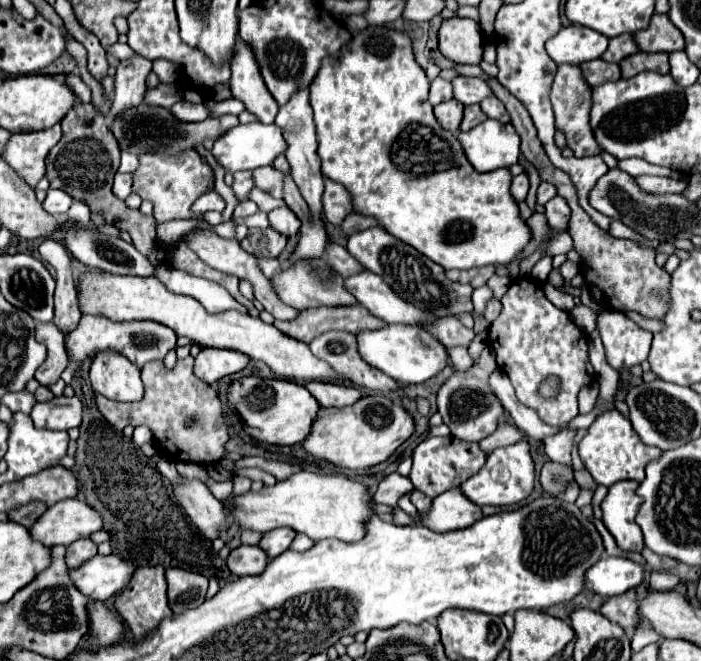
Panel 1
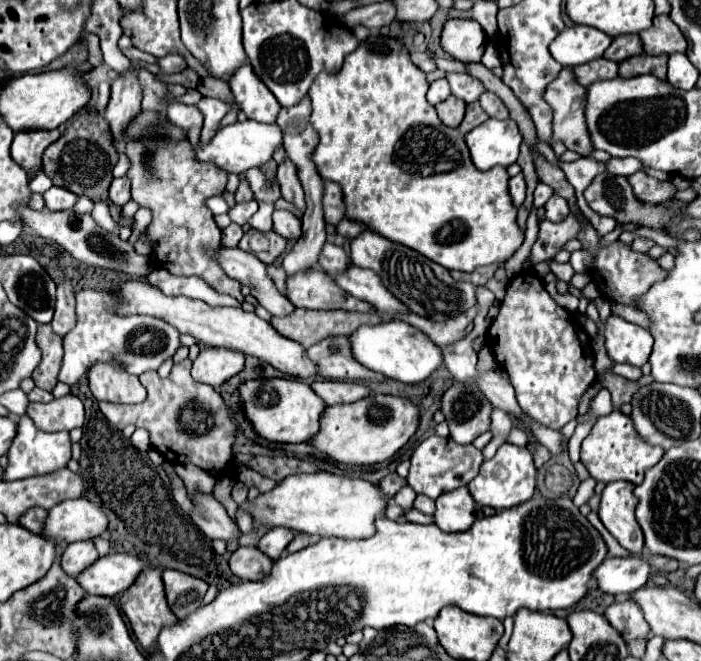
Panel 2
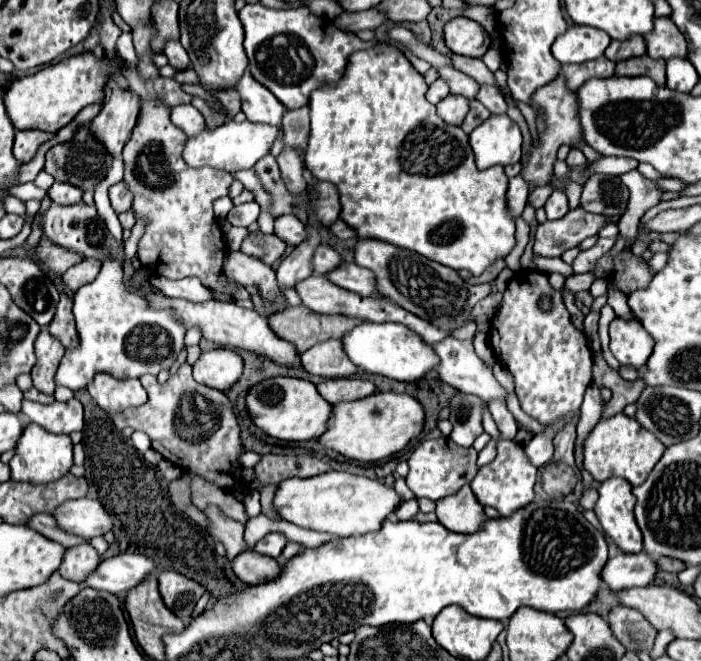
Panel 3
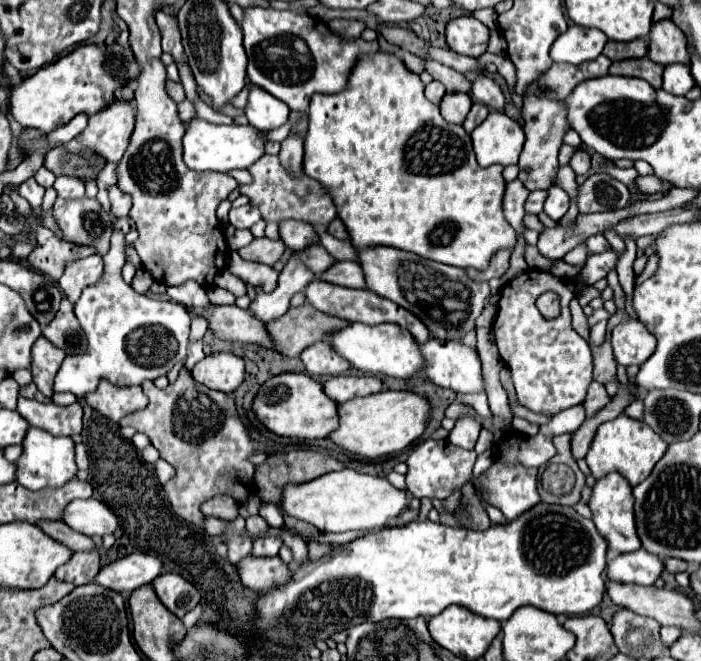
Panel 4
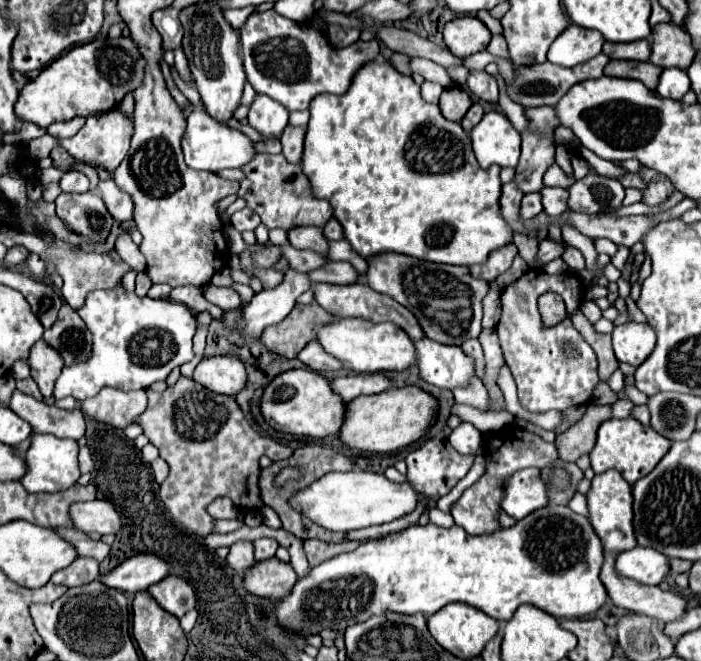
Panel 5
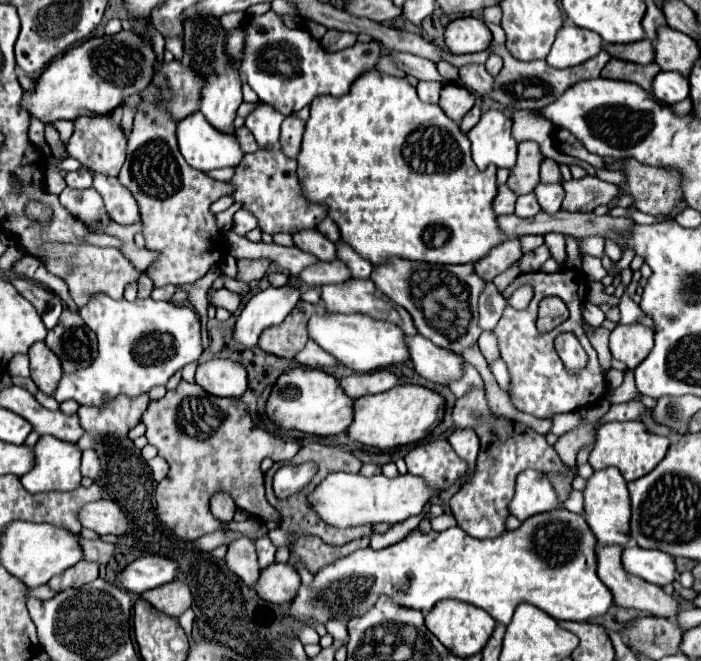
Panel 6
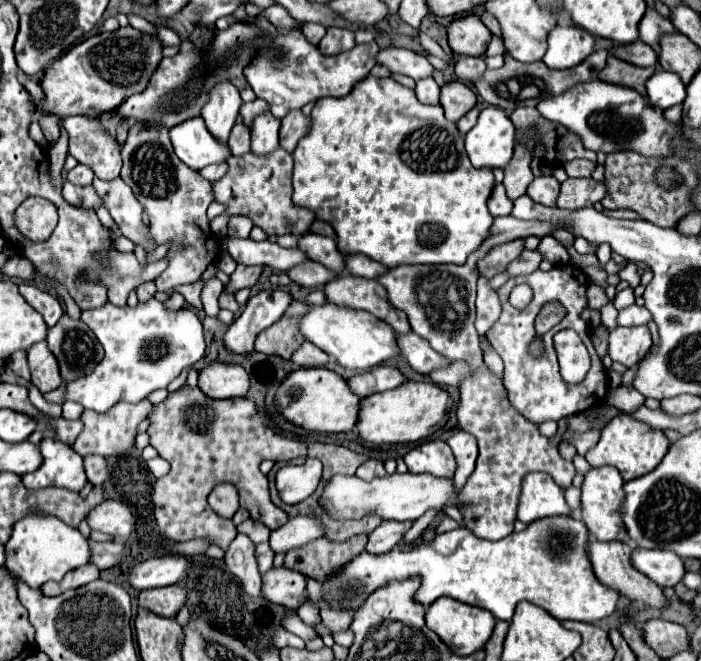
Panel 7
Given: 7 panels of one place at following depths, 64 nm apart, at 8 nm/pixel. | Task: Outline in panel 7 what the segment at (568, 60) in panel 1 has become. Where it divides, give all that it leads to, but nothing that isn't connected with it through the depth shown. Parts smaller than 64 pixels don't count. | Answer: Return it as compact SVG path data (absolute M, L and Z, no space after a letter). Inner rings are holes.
M558 24L548 34L548 52L544 54L544 64L548 68L564 70L580 64L586 56L594 52L594 36L578 26Z

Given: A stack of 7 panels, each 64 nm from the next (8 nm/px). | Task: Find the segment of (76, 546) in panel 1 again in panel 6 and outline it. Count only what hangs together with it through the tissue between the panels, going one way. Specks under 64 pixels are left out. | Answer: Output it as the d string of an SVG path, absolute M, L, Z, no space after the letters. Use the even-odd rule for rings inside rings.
M82 560L80 564L74 564L72 568L64 570L60 576L54 576L48 582L48 586L62 592L62 590L68 590L68 588L80 588L84 584L90 584L96 578L98 578L98 564Z

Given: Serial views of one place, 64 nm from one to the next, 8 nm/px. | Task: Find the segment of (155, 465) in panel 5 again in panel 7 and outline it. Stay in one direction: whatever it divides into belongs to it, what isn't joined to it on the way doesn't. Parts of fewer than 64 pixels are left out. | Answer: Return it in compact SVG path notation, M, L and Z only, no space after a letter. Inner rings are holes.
M152 458L152 460L148 460L148 468L150 468L150 472L156 476L156 478L162 478L164 474L168 474L168 470L170 470L170 464L164 460L164 458Z

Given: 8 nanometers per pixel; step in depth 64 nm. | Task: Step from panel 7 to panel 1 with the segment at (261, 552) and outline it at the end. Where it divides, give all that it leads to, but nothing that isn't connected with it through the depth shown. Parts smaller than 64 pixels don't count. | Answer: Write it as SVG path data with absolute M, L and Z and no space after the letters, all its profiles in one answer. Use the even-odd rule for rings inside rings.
M276 528L276 530L270 530L268 534L262 536L260 540L260 548L268 554L268 558L276 558L280 556L282 552L286 552L294 540L296 532L292 528Z

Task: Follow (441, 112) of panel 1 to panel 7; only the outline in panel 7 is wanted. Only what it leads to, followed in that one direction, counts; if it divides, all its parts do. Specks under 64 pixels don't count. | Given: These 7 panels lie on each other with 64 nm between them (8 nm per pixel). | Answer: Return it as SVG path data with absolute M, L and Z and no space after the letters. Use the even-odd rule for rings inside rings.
M448 82L442 86L440 104L446 112L446 118L458 122L476 104L476 94L472 88L468 88L462 82Z

